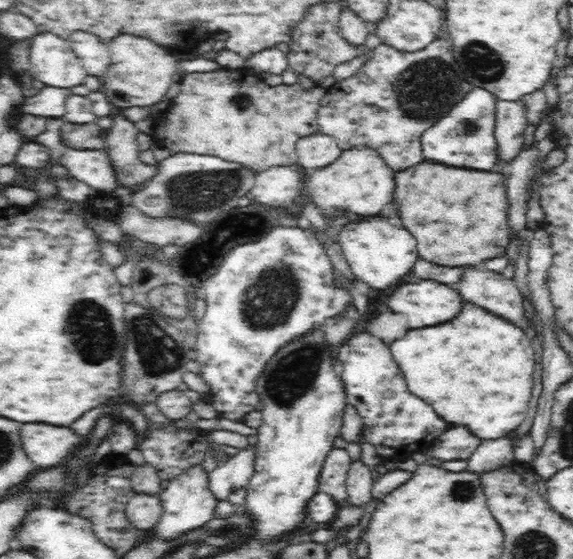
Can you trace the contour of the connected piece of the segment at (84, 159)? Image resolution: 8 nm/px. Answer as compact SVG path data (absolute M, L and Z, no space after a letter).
M48 118L48 127L41 131L37 136L34 136L32 141L34 143L50 148L51 162L56 164L64 164L68 168L68 175L73 178L80 179L90 187L96 189L99 193L112 193L119 186L118 174L114 168L114 162L110 160L108 149L74 149L64 143L60 135L60 127L62 126L61 118Z

